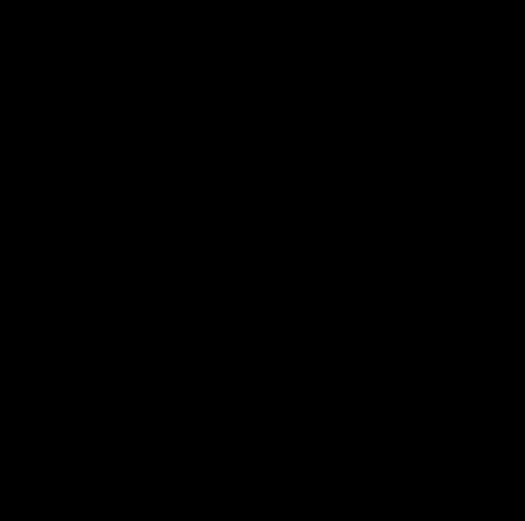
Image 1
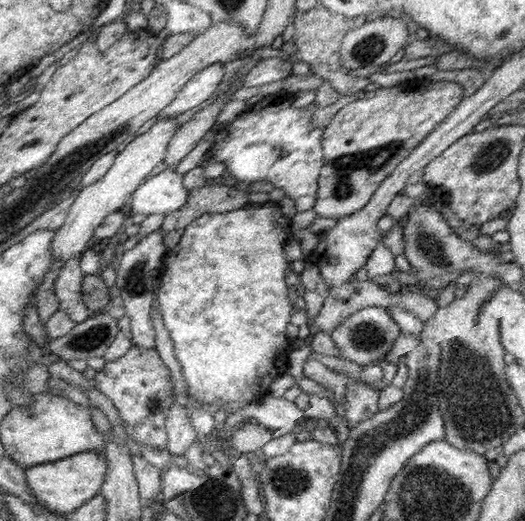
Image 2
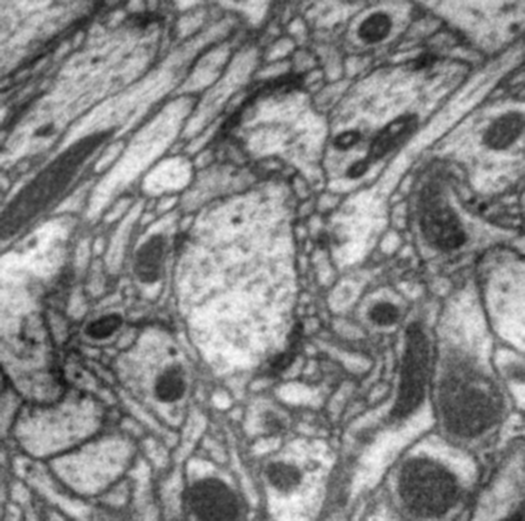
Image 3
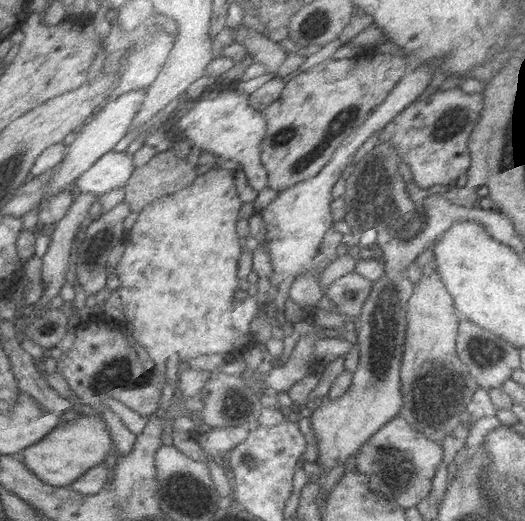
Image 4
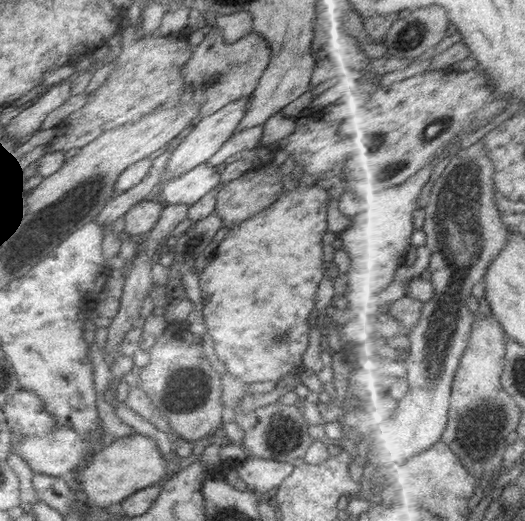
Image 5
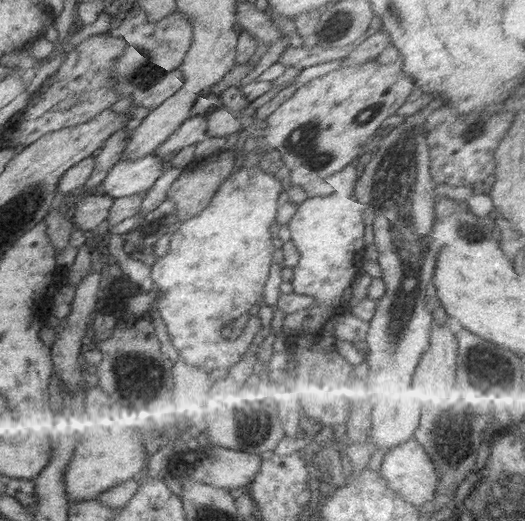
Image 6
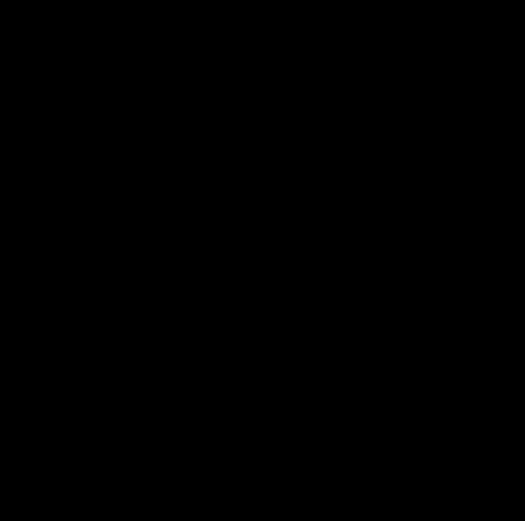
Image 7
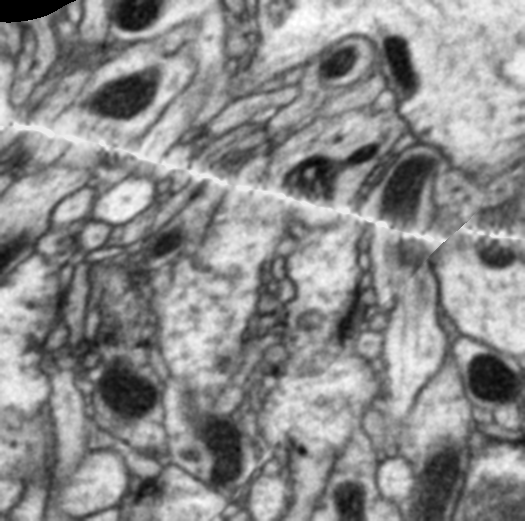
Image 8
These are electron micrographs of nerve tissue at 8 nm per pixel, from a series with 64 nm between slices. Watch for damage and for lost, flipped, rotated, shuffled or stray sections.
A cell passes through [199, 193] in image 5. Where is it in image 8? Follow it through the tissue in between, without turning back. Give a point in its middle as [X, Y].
[118, 205]

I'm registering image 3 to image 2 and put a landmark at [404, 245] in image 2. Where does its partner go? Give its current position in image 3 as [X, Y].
[414, 222]

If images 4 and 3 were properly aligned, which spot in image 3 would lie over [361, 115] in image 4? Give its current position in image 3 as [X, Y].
[423, 120]

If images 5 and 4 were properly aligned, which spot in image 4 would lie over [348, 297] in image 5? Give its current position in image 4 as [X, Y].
[266, 274]

